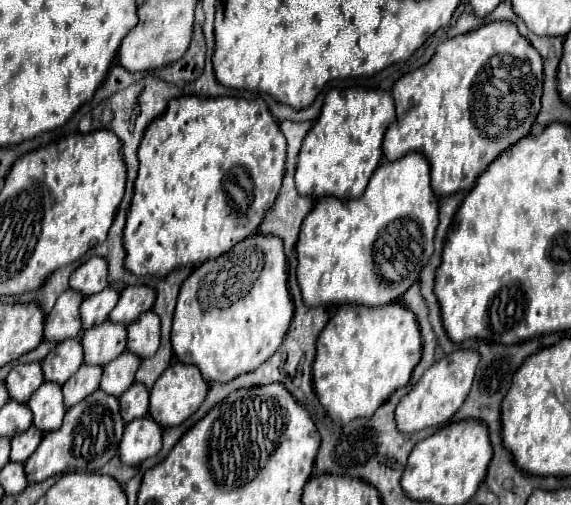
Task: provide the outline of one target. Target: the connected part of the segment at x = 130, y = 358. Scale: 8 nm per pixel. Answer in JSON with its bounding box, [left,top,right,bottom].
[100,351,140,397]

